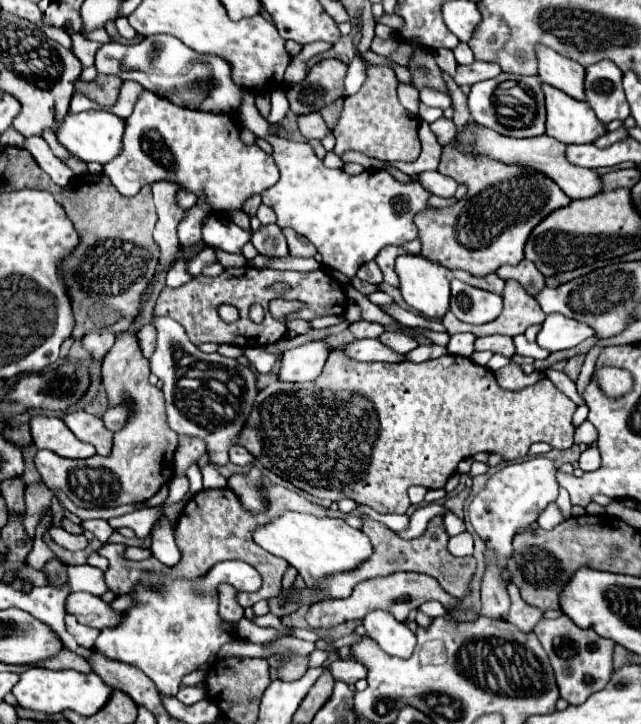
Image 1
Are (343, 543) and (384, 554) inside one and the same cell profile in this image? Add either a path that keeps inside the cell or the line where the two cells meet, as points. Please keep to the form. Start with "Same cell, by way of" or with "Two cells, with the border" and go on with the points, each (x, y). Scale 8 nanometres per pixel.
Two cells, with the border (344, 572), (354, 571), (357, 567), (360, 567), (360, 564), (366, 563), (373, 556), (373, 544), (371, 543), (369, 536), (364, 531), (361, 530)

